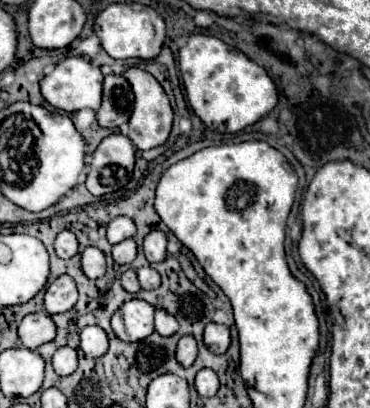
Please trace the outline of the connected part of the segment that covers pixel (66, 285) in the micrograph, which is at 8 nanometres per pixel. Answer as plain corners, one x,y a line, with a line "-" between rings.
62,275
52,285
48,285
44,295
44,311
48,315
64,313
64,311
70,311
76,301
78,301
76,283
68,275

